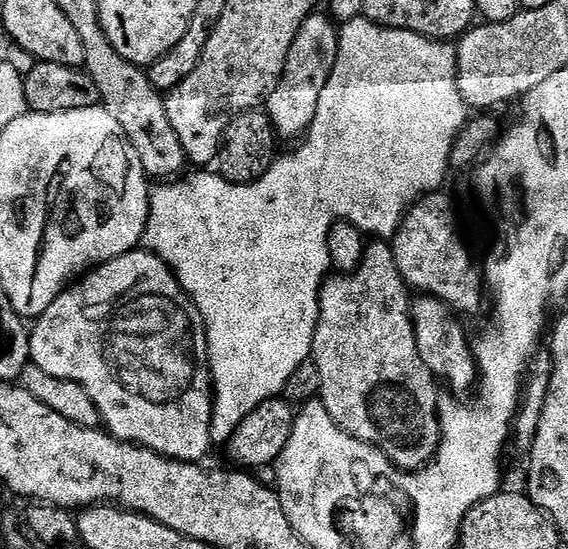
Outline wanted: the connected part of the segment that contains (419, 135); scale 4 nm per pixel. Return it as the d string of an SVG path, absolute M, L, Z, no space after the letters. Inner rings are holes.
M362 16L355 18L351 22L342 23L341 29L339 30L339 51L337 52L337 60L335 61L333 72L321 92L321 100L317 100L317 116L313 120L313 124L307 129L305 137L296 145L300 146L297 147L292 154L280 153L278 157L276 157L273 165L265 172L265 176L261 176L256 182L249 182L245 186L236 186L234 182L225 180L217 172L191 172L195 174L189 175L190 173L188 173L182 180L171 180L166 184L156 185L159 187L157 187L156 190L154 187L154 189L150 191L151 207L147 210L147 230L143 233L143 242L145 243L146 249L159 257L159 259L174 272L175 278L181 284L181 288L191 297L192 304L197 308L197 312L201 312L203 323L207 326L207 356L211 360L211 381L213 383L213 409L211 411L212 443L226 444L233 436L233 432L241 424L241 420L245 420L245 416L249 416L249 412L253 412L253 408L257 408L265 400L282 395L283 389L285 388L285 380L289 380L289 376L293 376L293 372L297 372L297 368L301 368L301 364L311 358L311 345L313 344L313 336L315 335L315 325L319 319L319 290L331 270L329 248L327 247L329 228L333 228L335 222L351 220L356 217L354 214L359 214L359 218L357 217L357 225L359 229L363 231L364 235L374 236L379 240L394 239L395 233L399 231L399 226L403 222L403 215L411 209L412 205L418 202L424 194L438 191L440 187L442 187L439 185L442 184L443 177L449 174L449 163L451 161L451 149L453 148L453 144L457 141L459 133L463 131L463 127L466 126L469 121L469 107L459 91L459 77L457 76L457 68L455 67L455 51L456 47L448 44L446 41L427 38L423 34L414 34L408 30L389 30L387 27L379 26L377 23L371 22L368 18Z

